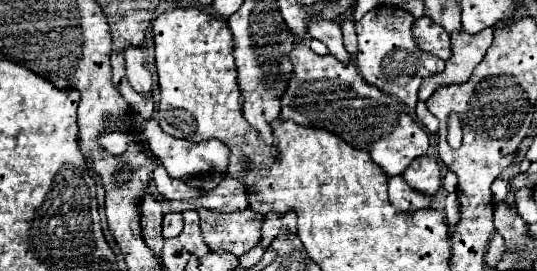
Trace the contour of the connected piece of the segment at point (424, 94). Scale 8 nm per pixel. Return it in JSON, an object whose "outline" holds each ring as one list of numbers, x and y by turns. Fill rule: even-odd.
{"outline":[[485,28,477,34,467,34,465,30,457,30,451,34,453,44,453,58,447,62,445,70,441,74,429,76,419,90,419,98,427,100,437,88,451,86,451,84,463,84,469,80,469,74,473,68,481,62,487,48,491,46,493,30]]}

